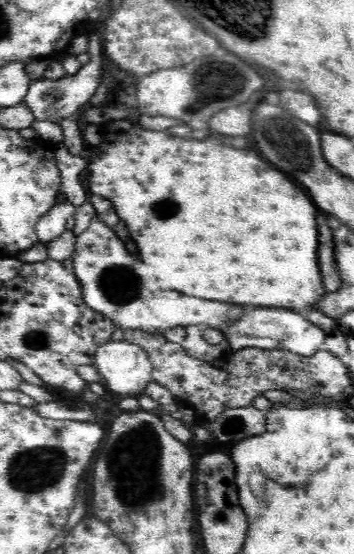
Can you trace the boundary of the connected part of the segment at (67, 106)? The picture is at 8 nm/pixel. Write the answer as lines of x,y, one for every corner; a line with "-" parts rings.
96,23
88,35
89,41
86,51
90,54
90,59
86,65
80,68
78,73
74,73
74,75
66,74
65,77
56,80
49,80
42,76
40,79
35,79
30,83
28,93
26,93
22,102
26,106
30,106
30,110
32,110
32,114
34,114
37,121
60,123
62,119
76,114
79,108
96,93
102,73
106,71
107,66
103,59
102,44
97,35
98,31
100,31
100,25

